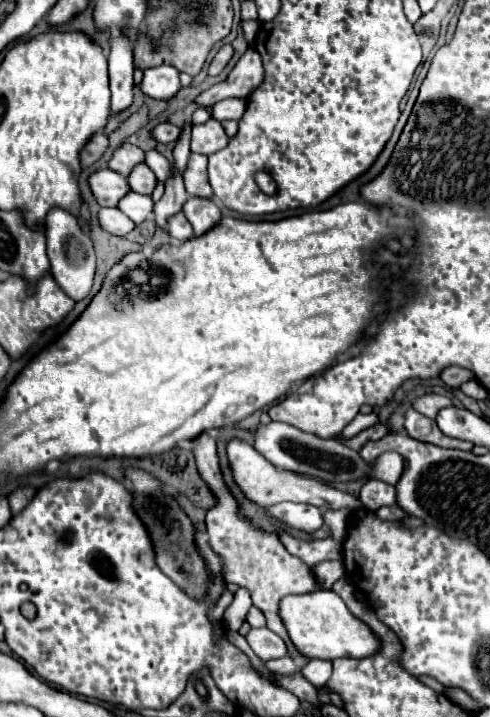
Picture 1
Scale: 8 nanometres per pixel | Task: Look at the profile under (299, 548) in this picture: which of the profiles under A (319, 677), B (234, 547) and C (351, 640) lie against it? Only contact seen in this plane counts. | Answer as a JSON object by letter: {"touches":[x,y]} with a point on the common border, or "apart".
{"A":"apart","B":{"touches":[291,553]},"C":"apart"}

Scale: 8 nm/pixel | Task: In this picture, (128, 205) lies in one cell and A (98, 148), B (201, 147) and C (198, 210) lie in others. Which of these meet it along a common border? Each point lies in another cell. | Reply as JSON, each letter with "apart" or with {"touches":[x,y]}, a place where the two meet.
{"A":"apart","B":"apart","C":"apart"}

